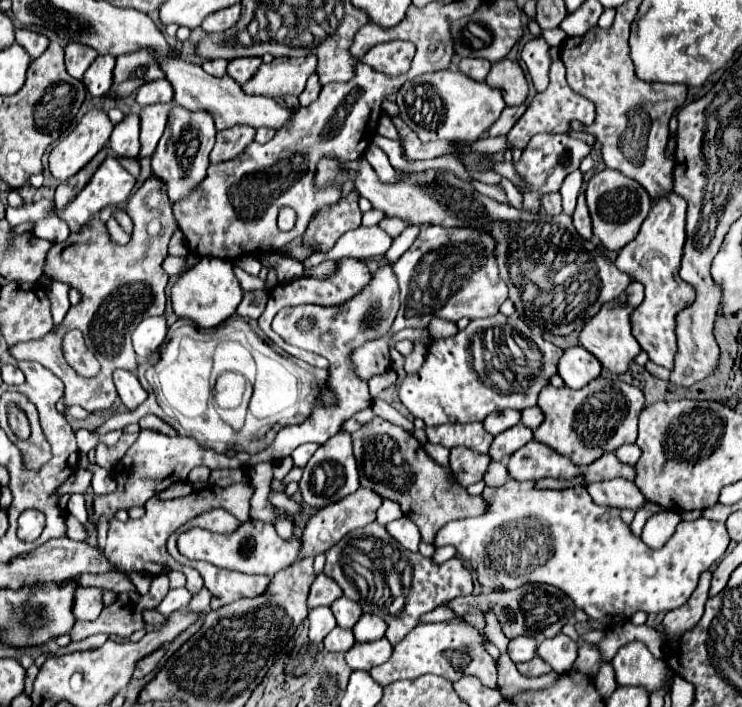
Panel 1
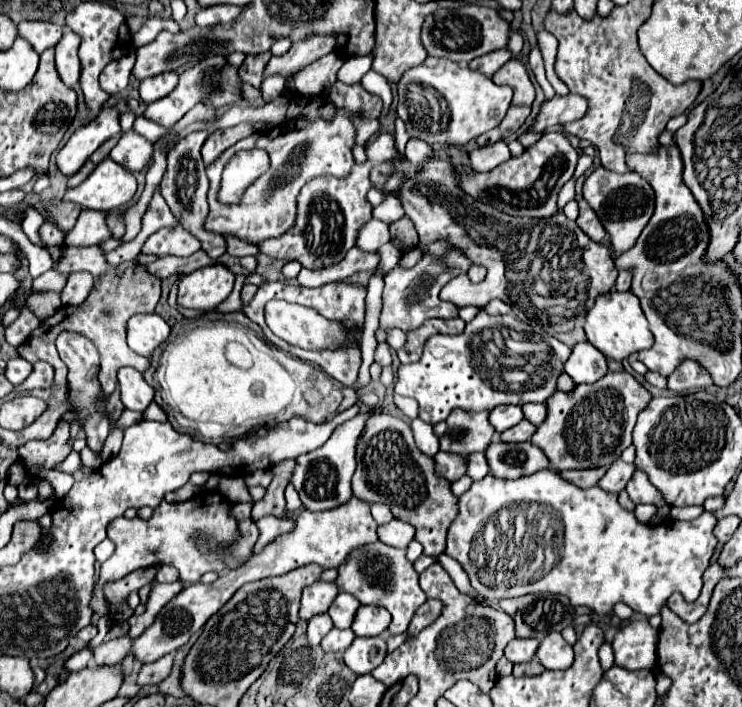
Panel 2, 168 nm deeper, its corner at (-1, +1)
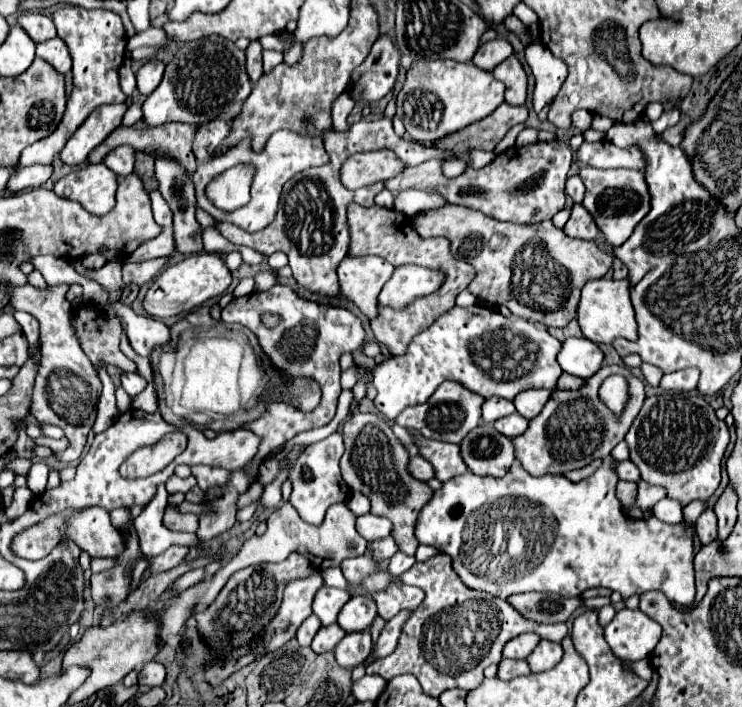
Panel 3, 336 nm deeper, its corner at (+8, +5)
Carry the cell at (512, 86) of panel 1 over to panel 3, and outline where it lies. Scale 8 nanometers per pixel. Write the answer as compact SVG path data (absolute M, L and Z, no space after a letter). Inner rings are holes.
M510 55L506 61L502 61L494 71L494 77L506 85L506 103L508 105L524 105L526 101L526 73L516 59L516 55Z

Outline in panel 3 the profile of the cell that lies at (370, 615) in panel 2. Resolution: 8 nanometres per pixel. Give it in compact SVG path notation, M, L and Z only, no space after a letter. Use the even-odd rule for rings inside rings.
M356 595L356 597L350 597L350 601L340 609L338 625L348 633L364 631L372 625L376 615L378 613L376 613L374 599L364 597L364 595Z

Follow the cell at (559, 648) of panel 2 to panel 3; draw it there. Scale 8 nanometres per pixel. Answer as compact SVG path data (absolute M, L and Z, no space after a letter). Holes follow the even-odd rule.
M542 639L526 661L534 673L542 673L542 671L548 671L550 667L554 667L560 659L562 659L560 643L552 643L548 639Z

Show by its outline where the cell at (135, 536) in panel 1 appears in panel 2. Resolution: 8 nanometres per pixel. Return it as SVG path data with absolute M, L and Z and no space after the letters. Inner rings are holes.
M201 491L193 499L183 501L183 503L167 503L161 501L159 507L153 511L151 519L143 521L139 517L127 519L127 517L117 517L109 523L107 527L107 537L115 543L115 553L101 565L99 569L99 581L95 583L93 597L89 601L89 607L93 615L97 617L107 617L111 603L107 601L103 593L103 585L113 583L123 579L125 575L133 573L135 569L141 567L157 567L157 565L171 565L177 567L181 573L183 583L197 583L203 573L207 571L219 571L219 561L215 555L201 555L199 549L195 549L191 535L195 531L207 531L211 533L217 543L227 547L233 537L237 535L237 521L231 515L233 511L231 501L227 501L219 491Z

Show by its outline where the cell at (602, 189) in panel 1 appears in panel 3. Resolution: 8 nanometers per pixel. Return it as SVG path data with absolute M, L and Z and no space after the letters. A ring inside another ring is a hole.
M582 167L580 177L586 185L586 197L582 205L594 217L598 229L604 233L606 241L614 247L620 247L634 231L634 227L646 217L650 211L650 193L644 181L642 171L634 169L594 169Z

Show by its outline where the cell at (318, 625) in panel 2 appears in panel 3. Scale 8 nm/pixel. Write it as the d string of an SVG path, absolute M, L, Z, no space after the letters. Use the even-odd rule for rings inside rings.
M310 615L310 617L300 625L300 629L298 629L298 635L296 635L298 643L300 643L302 647L308 647L308 645L312 643L314 635L318 633L318 627L320 627L320 621L316 619L316 615Z

